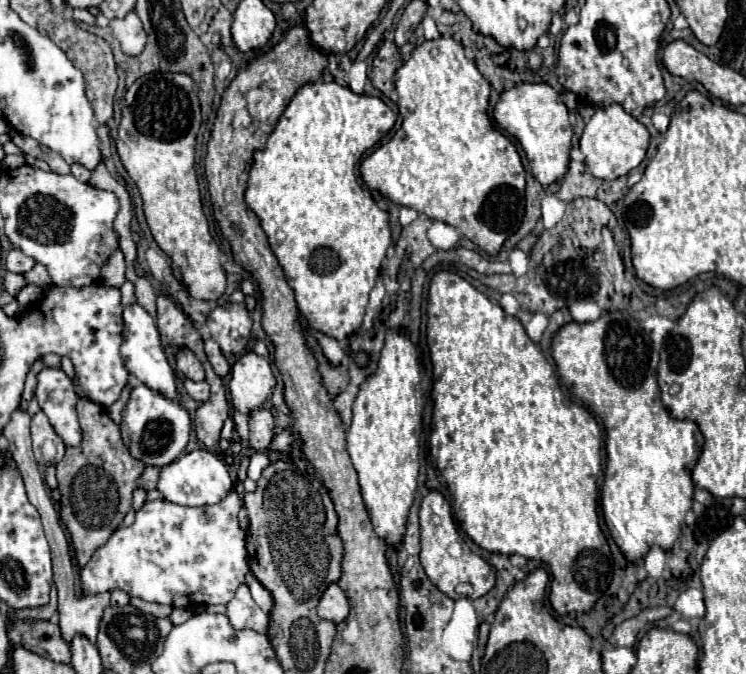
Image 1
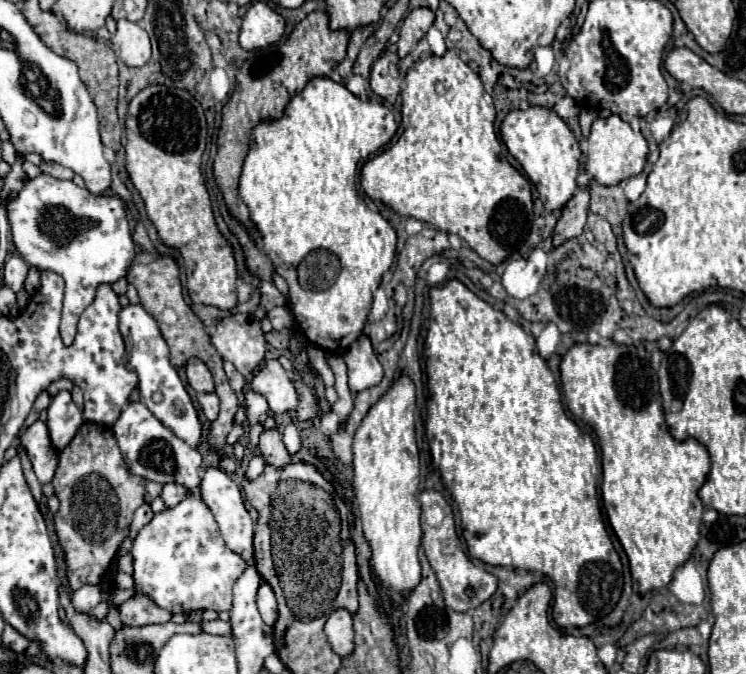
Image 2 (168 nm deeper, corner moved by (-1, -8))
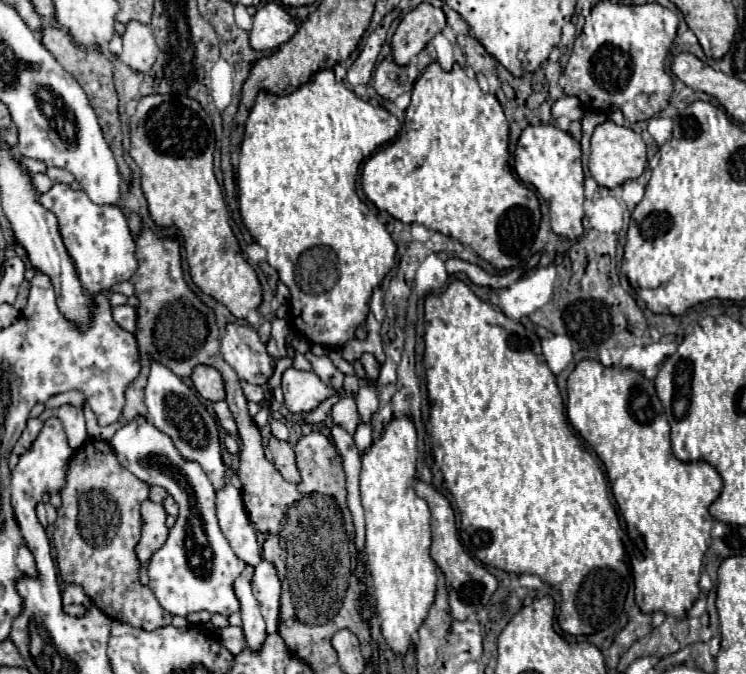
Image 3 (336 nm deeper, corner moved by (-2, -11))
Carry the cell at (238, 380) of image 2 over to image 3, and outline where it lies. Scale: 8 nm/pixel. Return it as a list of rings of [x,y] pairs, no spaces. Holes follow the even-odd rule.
[[[241,381],[241,387],[245,391],[245,397],[249,401],[255,401],[255,403],[261,403],[265,399],[265,389],[263,387],[257,387],[257,385],[251,385],[247,381]]]

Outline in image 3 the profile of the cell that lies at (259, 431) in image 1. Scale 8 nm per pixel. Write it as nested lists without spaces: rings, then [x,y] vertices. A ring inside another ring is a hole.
[[[271,439],[269,441],[269,449],[273,453],[273,463],[279,469],[279,473],[283,475],[283,479],[287,479],[289,483],[301,483],[301,475],[295,467],[295,453],[293,447],[287,441],[279,441],[279,439]]]

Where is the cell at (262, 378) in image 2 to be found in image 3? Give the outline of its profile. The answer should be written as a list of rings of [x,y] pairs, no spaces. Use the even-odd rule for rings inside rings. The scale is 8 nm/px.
[[[293,367],[283,373],[281,387],[285,393],[285,405],[293,413],[309,413],[337,393],[337,389],[325,385],[313,371],[299,371]]]

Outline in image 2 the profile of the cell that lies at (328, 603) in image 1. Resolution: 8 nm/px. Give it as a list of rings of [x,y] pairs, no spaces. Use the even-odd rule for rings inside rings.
[[[338,608],[326,620],[324,632],[328,636],[330,646],[338,656],[346,656],[354,648],[354,628],[352,628],[352,614],[344,608]]]

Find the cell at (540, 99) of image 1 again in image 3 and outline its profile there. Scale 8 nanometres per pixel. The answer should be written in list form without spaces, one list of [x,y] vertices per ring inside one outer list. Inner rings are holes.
[[[529,125],[523,129],[515,149],[515,171],[521,181],[531,183],[537,193],[549,203],[551,227],[565,239],[579,239],[583,235],[583,163],[581,145],[565,131],[553,125]]]

